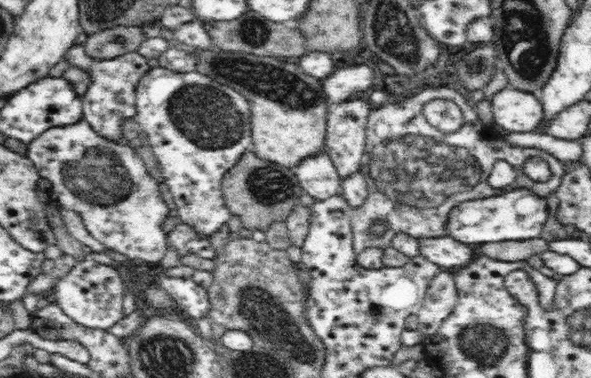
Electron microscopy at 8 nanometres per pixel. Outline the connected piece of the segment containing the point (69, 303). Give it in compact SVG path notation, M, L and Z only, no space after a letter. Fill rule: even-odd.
M92 258L77 261L65 276L52 282L51 302L75 322L91 329L109 331L127 316L124 309L125 278L111 265L99 264Z

